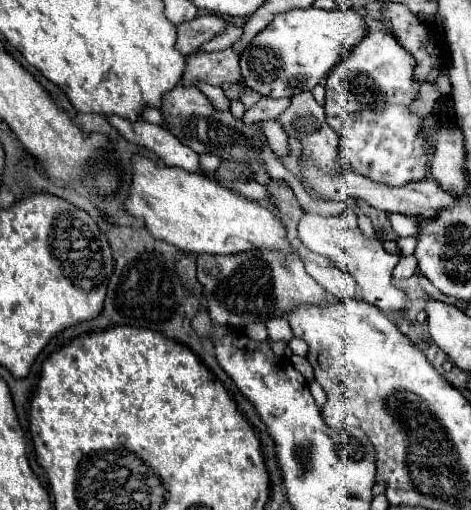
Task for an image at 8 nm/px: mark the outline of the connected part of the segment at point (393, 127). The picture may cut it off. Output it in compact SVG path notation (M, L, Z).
M369 31L363 37L363 41L351 51L351 55L341 59L341 63L333 67L327 77L325 115L329 127L339 135L339 143L343 139L343 151L339 145L339 155L343 155L343 159L353 171L375 183L401 187L411 181L421 181L429 173L433 153L428 152L425 136L419 137L419 133L423 133L423 117L409 111L411 103L419 97L413 69L415 69L413 55L409 55L393 35Z

